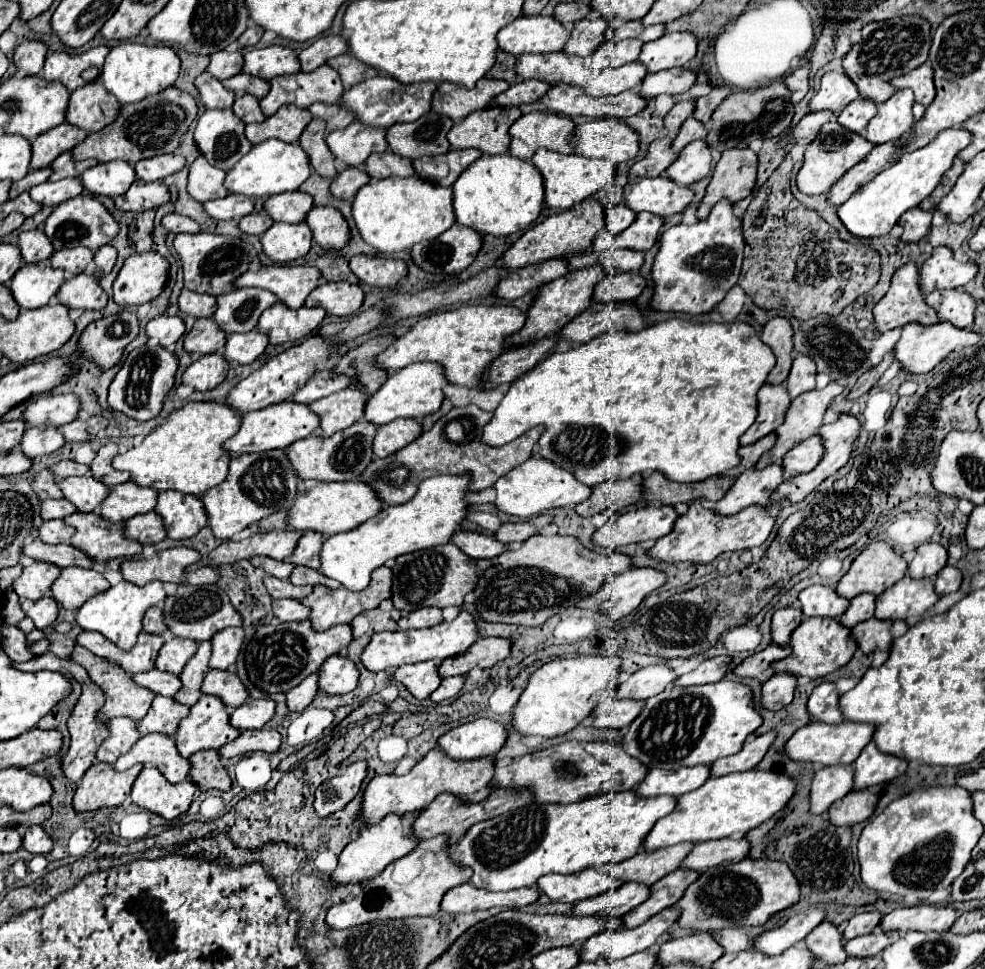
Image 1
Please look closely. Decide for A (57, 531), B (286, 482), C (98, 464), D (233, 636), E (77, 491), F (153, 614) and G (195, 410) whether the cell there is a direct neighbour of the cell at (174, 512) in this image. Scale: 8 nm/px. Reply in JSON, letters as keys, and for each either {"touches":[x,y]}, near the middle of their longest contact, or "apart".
{"A":"apart","B":{"touches":[204,510]},"C":"apart","D":"apart","E":"apart","F":"apart","G":{"touches":[179,491]}}

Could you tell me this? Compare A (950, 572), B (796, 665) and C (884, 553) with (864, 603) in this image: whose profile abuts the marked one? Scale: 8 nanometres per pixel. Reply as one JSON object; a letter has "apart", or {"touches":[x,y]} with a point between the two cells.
{"A":"apart","B":{"touches":[843,624]},"C":{"touches":[863,592]}}

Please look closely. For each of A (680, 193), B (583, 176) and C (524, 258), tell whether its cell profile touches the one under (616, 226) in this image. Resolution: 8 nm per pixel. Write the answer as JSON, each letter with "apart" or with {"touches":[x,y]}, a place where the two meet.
{"A":{"touches":[628,207]},"B":"apart","C":{"touches":[603,217]}}

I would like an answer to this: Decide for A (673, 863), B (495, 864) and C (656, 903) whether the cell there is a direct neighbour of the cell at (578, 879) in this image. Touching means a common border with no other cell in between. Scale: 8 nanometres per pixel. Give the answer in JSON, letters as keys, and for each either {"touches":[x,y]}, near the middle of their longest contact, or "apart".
{"A":{"touches":[610,875]},"B":{"touches":[566,873]},"C":"apart"}

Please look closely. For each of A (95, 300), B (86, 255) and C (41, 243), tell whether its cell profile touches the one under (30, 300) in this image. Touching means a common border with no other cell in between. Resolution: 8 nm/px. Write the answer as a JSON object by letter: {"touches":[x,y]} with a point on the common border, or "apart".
{"A":{"touches":[59,288]},"B":{"touches":[57,268]},"C":{"touches":[36,262]}}

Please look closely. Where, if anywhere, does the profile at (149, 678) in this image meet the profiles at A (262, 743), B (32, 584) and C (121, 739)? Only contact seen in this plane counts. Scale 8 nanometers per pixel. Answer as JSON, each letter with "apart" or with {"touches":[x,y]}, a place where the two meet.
{"A":"apart","B":"apart","C":"apart"}

